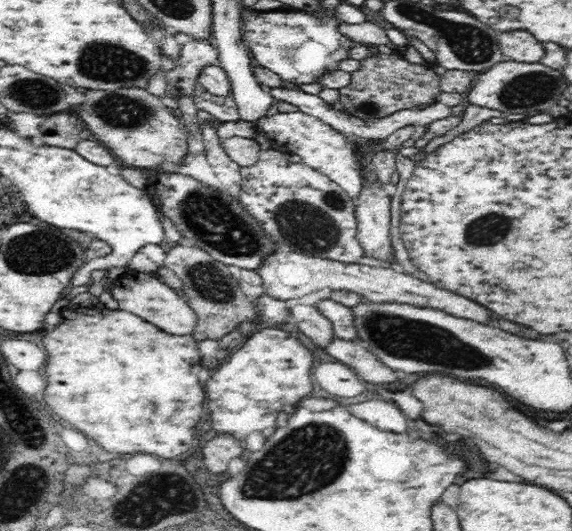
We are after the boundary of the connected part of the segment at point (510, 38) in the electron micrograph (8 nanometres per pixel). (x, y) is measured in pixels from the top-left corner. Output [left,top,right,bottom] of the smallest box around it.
[499,31,545,63]

